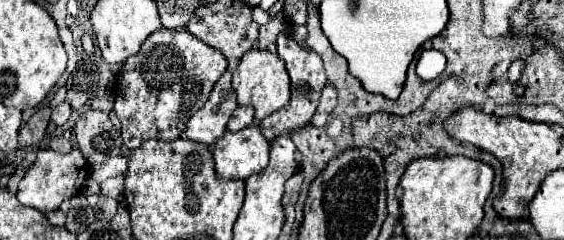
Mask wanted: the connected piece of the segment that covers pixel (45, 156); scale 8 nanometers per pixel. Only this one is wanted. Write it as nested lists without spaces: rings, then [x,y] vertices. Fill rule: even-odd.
[[[42,149],[42,151],[38,151],[38,157],[36,157],[34,165],[26,171],[24,179],[20,181],[16,197],[22,205],[34,207],[40,213],[50,213],[50,211],[56,211],[62,201],[80,193],[86,179],[88,179],[88,163],[78,149],[72,149],[66,155],[56,153],[52,149]]]

